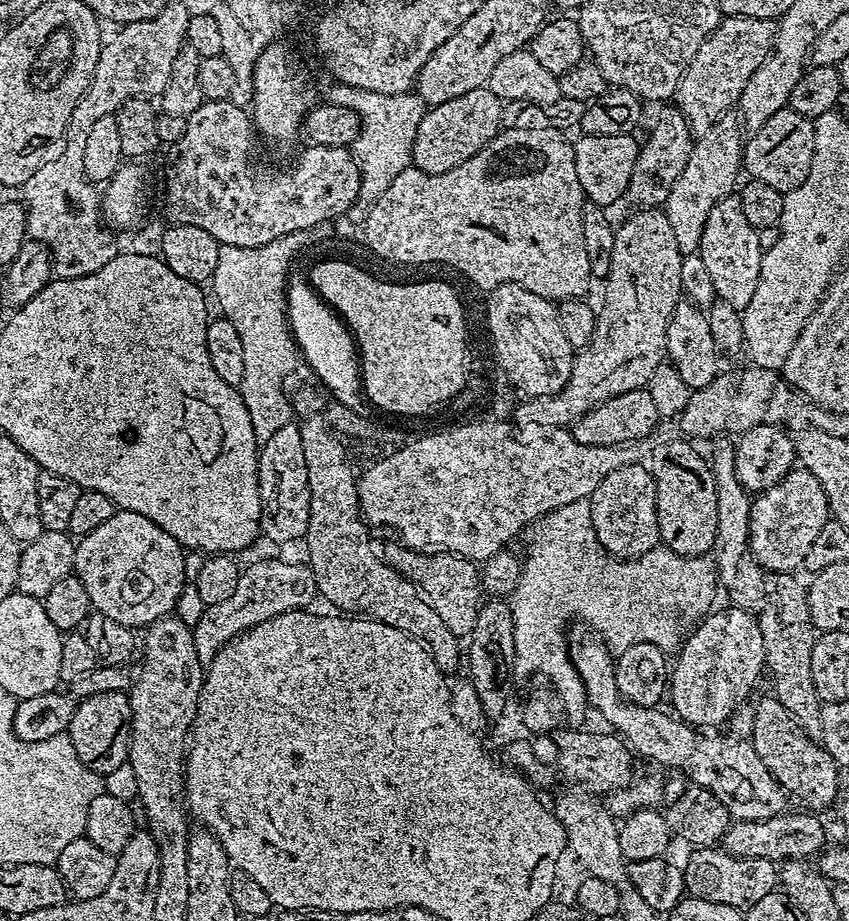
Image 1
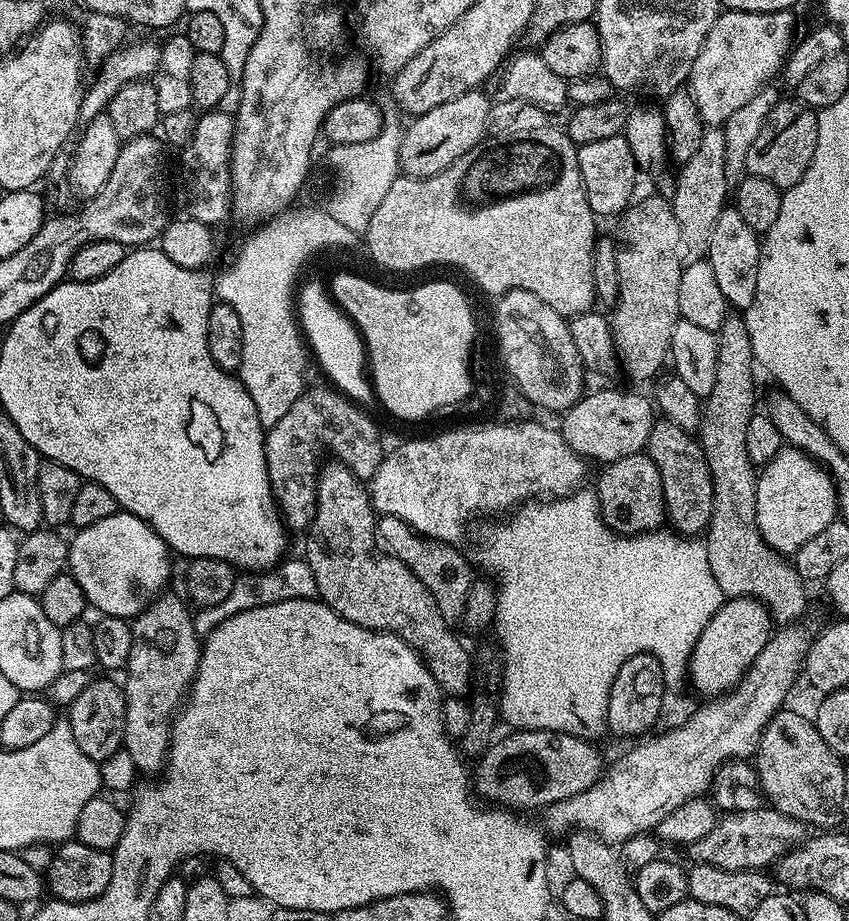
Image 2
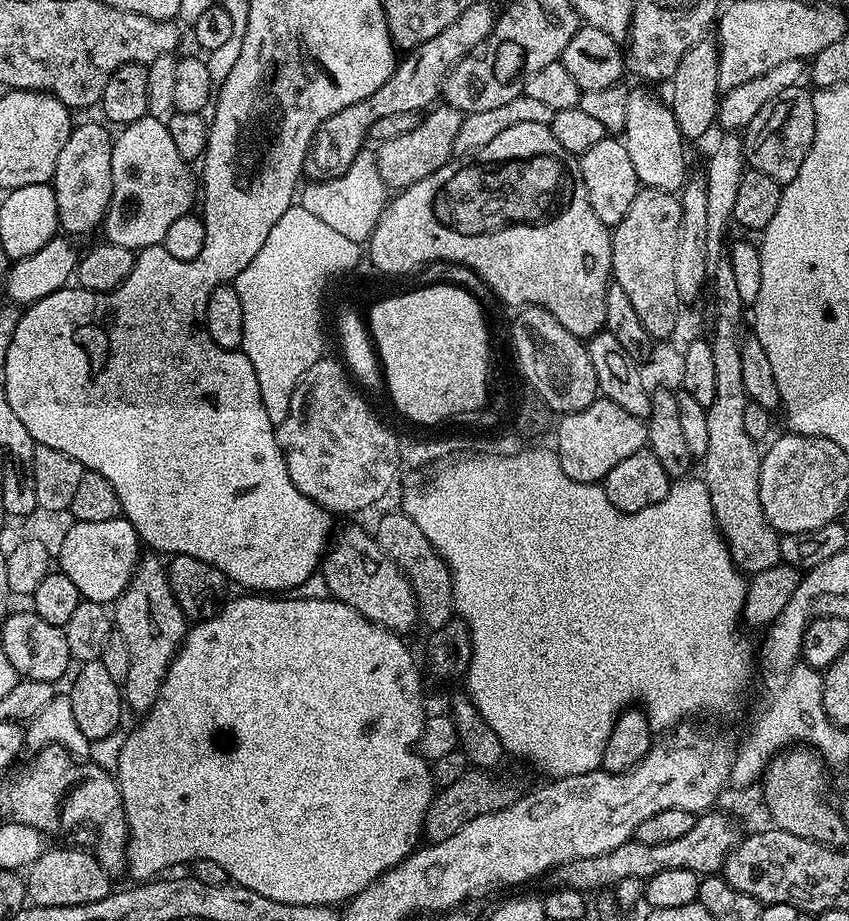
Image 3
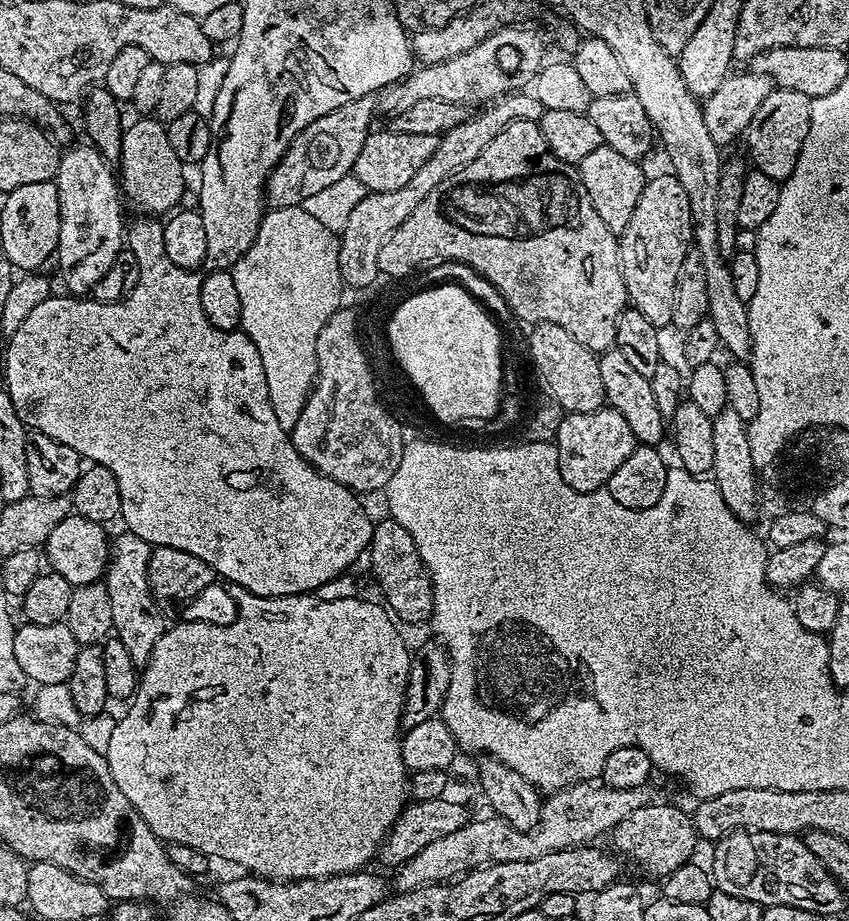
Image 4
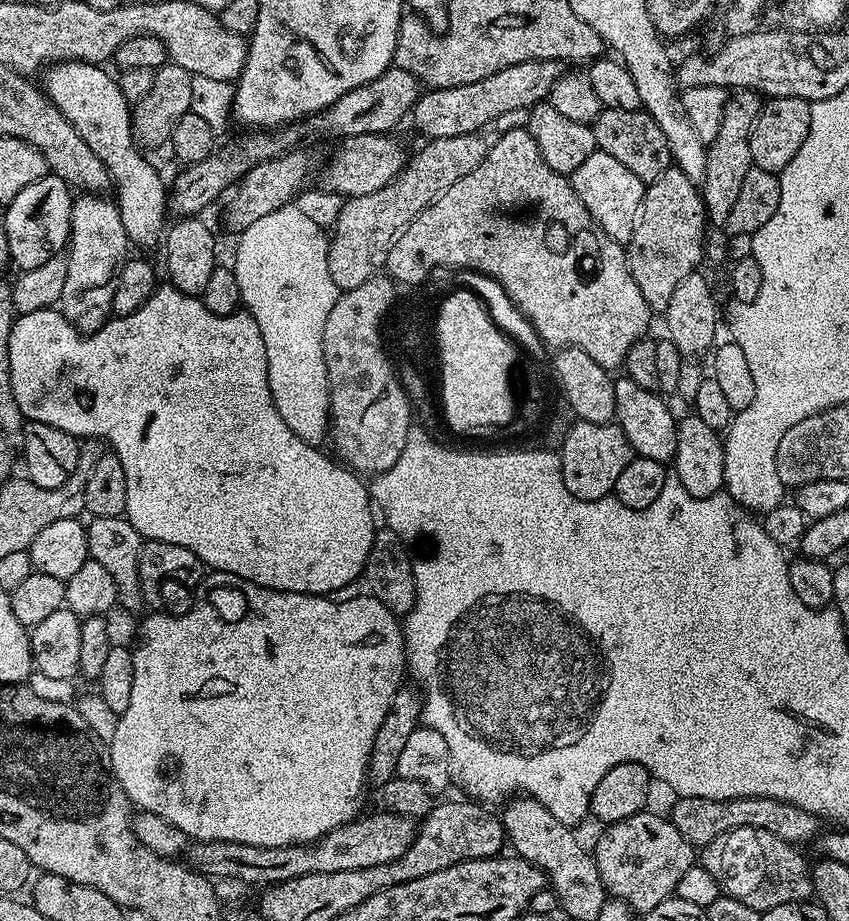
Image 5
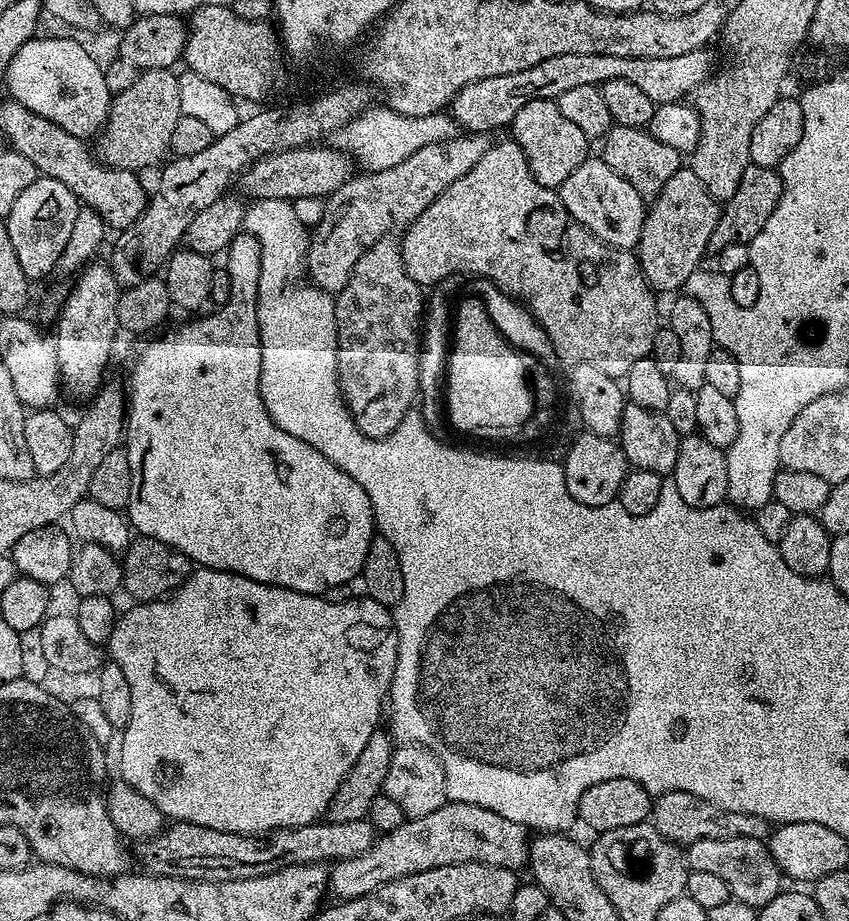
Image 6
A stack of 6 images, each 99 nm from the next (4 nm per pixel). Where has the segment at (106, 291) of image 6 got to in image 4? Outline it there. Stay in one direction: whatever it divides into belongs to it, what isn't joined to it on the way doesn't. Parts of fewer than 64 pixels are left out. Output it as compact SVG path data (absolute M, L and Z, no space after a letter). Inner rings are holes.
M83 143L77 148L69 147L69 152L61 155L54 181L60 207L55 259L60 260L60 272L68 287L65 289L81 298L87 297L93 286L102 282L106 270L114 266L114 258L118 258L118 254L126 248L125 205L117 173L97 148L93 148L91 143Z

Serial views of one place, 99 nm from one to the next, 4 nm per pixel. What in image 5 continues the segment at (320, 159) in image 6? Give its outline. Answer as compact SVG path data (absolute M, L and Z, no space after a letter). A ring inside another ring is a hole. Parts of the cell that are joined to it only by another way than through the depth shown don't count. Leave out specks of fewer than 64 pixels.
M379 132L378 134L358 134L357 136L346 136L339 141L336 153L332 156L332 161L324 168L324 173L320 176L319 187L325 192L335 192L341 198L349 196L361 196L362 194L374 194L374 190L382 190L401 170L406 163L406 151L395 140L395 135Z

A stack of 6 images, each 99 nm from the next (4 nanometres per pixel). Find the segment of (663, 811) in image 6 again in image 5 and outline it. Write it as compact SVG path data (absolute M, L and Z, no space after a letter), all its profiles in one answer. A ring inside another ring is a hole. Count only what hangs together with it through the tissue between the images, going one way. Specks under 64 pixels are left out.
M681 796L670 811L672 825L694 846L703 846L714 842L722 834L739 828L757 828L782 838L787 844L804 846L807 840L815 841L821 831L821 821L814 814L767 796L766 798L734 798L733 800L715 800L714 798L690 798Z

